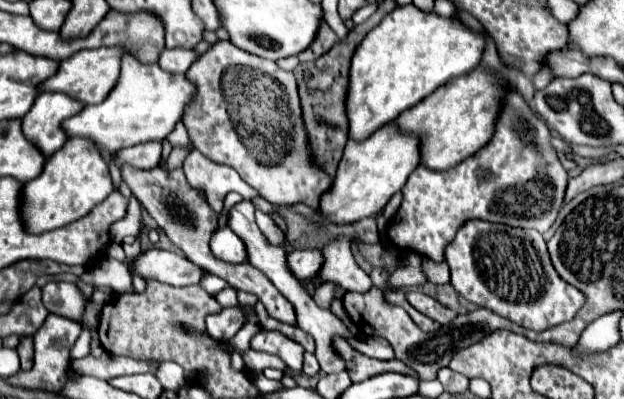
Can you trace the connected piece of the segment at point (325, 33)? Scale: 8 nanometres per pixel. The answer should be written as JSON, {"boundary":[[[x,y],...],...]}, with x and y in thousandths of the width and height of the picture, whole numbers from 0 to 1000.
{"boundary":[[[513,58],[513,83],[506,83],[503,108],[500,108],[487,133],[481,133],[478,148],[481,148],[481,153],[510,148],[510,143],[519,138],[538,103],[542,103],[542,93],[538,93],[538,83],[526,68],[526,58]]]}

